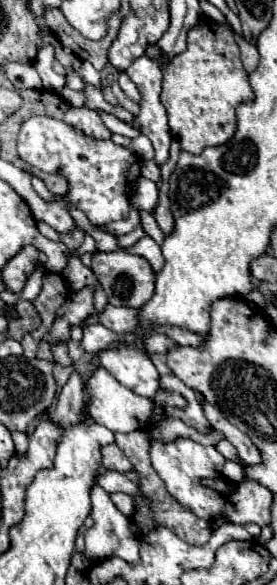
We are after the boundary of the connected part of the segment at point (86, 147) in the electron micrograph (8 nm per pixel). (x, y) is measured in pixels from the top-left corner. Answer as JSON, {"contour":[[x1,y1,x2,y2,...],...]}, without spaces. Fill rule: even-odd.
{"contour":[[49,120,53,124,23,124,19,132,19,156,27,164,43,170,61,174,67,178,67,192,57,202,45,202,41,198,25,198,33,216,47,222,59,234,75,230,69,206,87,214,93,226,109,224,113,220,125,220,129,216,129,194,133,182,141,176,141,160,131,148,117,146,113,140,95,140,91,136,77,134,75,128]]}

